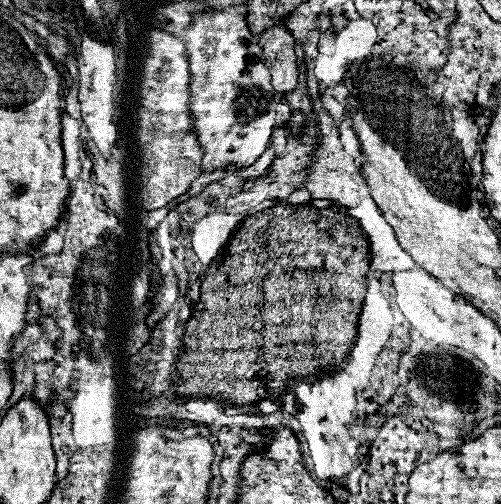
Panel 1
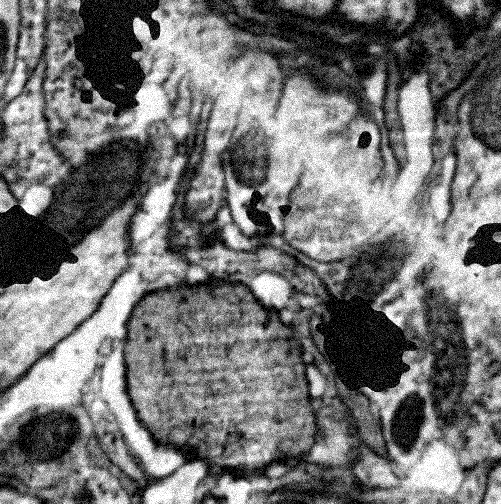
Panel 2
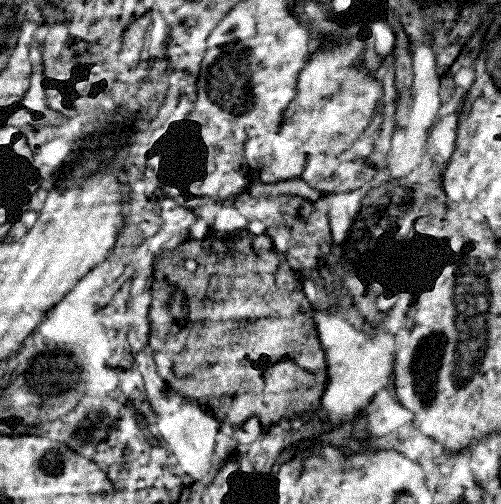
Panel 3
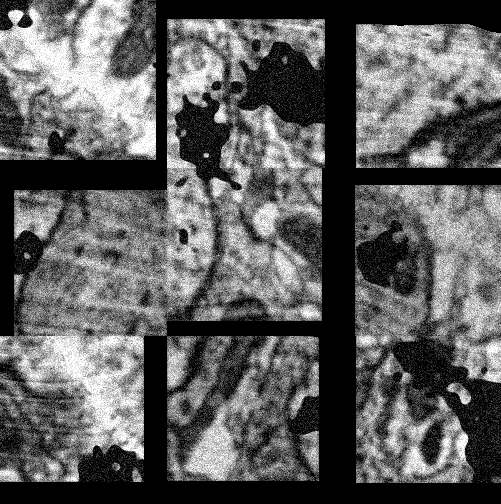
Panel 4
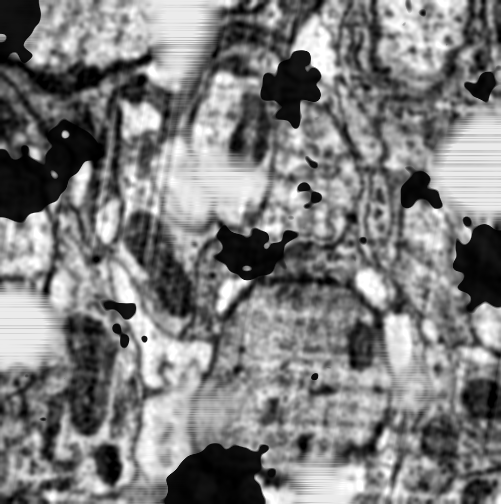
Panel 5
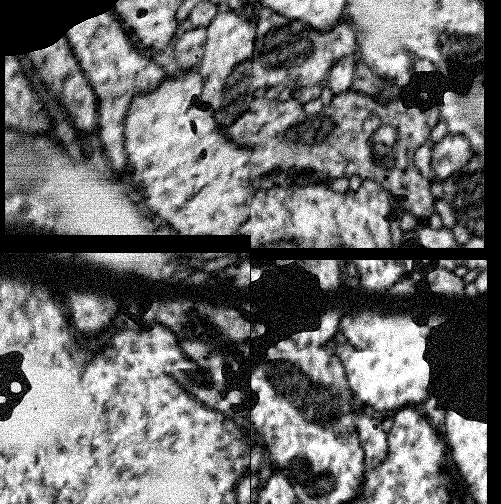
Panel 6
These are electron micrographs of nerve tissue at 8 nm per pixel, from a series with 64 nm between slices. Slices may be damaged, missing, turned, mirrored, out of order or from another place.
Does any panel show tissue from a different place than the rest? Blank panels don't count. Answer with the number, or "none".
6

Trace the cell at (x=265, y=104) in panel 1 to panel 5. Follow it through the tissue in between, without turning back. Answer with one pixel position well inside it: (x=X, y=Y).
(x=231, y=133)

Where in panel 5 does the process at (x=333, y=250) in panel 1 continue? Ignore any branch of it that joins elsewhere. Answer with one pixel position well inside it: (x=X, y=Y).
(x=299, y=378)

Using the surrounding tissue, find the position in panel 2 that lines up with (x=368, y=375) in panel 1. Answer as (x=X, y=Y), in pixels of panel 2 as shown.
(x=126, y=432)

